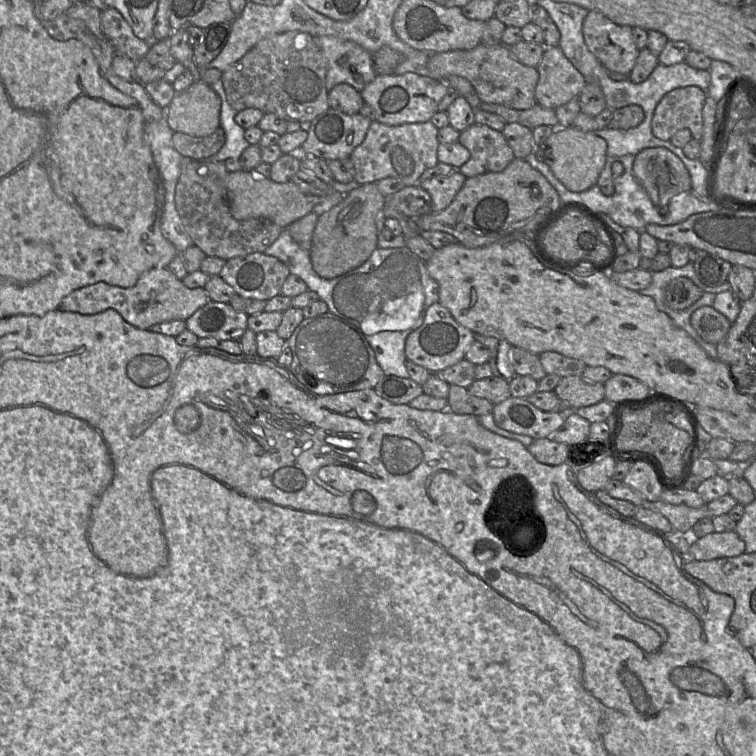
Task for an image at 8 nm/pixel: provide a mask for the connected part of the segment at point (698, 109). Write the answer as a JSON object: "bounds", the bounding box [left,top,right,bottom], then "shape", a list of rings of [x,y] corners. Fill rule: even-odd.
{"bounds":[651,86,707,141],"shape":[[[697,86],[676,88],[663,96],[657,104],[651,121],[651,130],[655,137],[669,141],[679,130],[689,129],[692,138],[701,141],[703,135],[703,106],[707,94]]]}

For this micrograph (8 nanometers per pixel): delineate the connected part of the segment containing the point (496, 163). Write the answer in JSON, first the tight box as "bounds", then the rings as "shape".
{"bounds":[458,125,515,178],"shape":[[[471,125],[460,132],[458,142],[470,152],[469,160],[458,169],[466,178],[501,172],[515,158],[503,134],[487,125]]]}

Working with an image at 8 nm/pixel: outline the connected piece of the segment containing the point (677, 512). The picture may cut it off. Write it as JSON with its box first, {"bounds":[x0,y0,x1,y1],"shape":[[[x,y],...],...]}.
{"bounds":[647,500,713,533],"shape":[[[662,500],[647,503],[666,517],[673,527],[673,533],[687,533],[693,525],[706,517],[713,517],[705,505],[699,508],[691,508],[686,505],[673,505]]]}

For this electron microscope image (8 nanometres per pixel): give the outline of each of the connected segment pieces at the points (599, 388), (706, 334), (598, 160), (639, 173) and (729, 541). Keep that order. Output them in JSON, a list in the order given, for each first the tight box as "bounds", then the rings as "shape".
[{"bounds":[554,376,605,409],"shape":[[[582,376],[562,377],[554,393],[570,409],[594,405],[605,399],[604,384],[588,382]]]},{"bounds":[690,306,732,345],"shape":[[[702,306],[690,318],[691,325],[706,342],[717,345],[729,332],[732,323],[712,306]]]},{"bounds":[532,127,607,192],"shape":[[[575,127],[555,128],[554,132],[532,153],[547,164],[555,177],[570,191],[582,192],[597,184],[607,158],[607,142],[595,132],[581,131]]]},{"bounds":[633,147,692,210],"shape":[[[664,147],[646,148],[635,155],[633,175],[659,210],[665,210],[671,198],[692,187],[681,159]]]},{"bounds":[689,531,745,561],"shape":[[[735,531],[712,532],[695,540],[690,546],[689,559],[698,561],[735,557],[745,553],[745,542]]]}]

